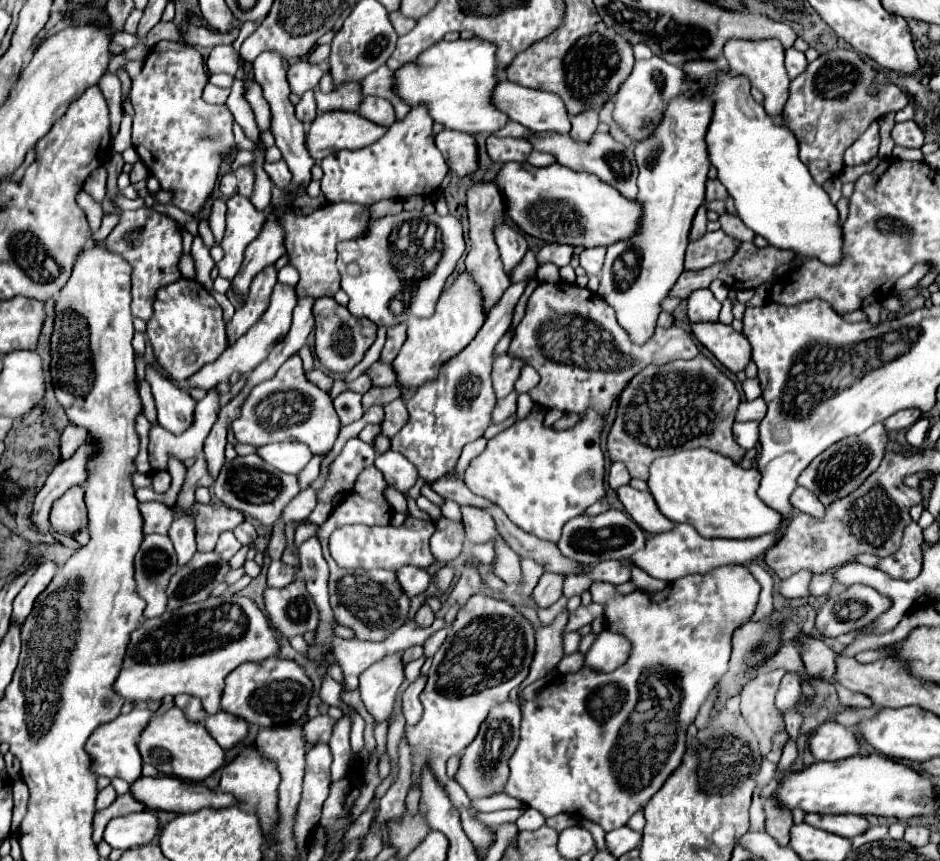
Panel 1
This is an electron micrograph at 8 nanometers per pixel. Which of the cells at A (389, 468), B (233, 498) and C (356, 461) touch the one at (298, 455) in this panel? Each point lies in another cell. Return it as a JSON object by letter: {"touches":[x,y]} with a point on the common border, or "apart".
{"A":"apart","B":{"touches":[273,466]},"C":"apart"}

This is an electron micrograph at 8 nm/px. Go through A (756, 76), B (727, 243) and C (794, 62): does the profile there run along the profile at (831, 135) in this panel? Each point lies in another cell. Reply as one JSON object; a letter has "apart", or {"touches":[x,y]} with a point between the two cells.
{"A":{"touches":[787,96]},"B":"apart","C":{"touches":[801,72]}}

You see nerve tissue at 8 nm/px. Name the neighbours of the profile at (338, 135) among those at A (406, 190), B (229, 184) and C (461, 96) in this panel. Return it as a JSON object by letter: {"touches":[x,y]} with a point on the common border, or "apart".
{"A":{"touches":[357,149]},"B":"apart","C":"apart"}

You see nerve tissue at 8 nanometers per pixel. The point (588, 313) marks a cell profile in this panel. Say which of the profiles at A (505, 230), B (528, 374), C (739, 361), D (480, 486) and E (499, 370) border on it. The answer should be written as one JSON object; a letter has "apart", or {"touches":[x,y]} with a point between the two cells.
{"A":"apart","B":{"touches":[536,374]},"C":{"touches":[691,334]},"D":{"touches":[594,408]},"E":{"touches":[516,358]}}

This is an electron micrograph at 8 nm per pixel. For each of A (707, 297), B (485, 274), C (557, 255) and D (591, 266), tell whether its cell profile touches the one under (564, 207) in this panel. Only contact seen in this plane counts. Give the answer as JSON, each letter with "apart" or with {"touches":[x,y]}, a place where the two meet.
{"A":"apart","B":{"touches":[502,196]},"C":{"touches":[561,243]},"D":{"touches":[595,246]}}

